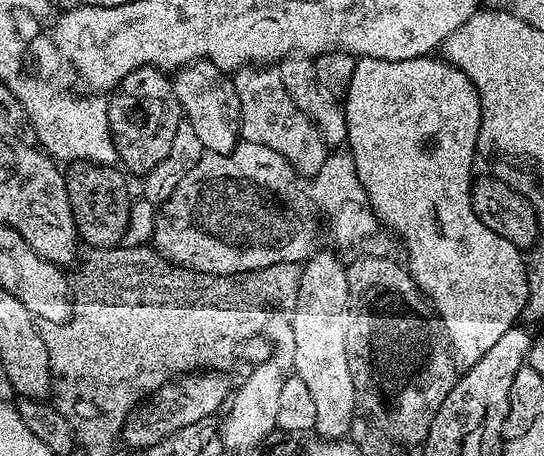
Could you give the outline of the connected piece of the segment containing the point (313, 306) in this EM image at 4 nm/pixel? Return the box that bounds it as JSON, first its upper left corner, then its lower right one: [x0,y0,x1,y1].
[291,251,358,440]

